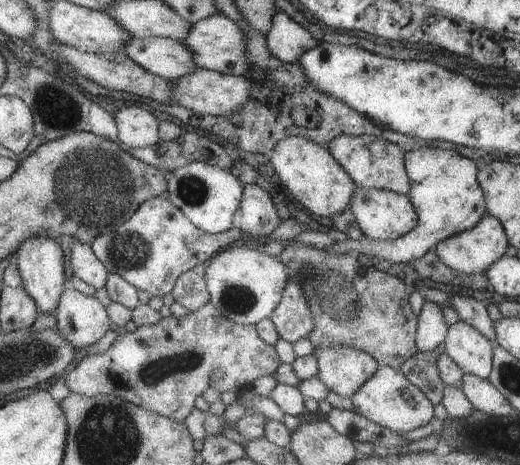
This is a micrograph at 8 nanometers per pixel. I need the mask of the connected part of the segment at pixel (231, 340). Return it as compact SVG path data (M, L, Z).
M209 301L197 312L188 312L181 317L165 317L159 324L143 325L135 332L127 331L105 352L83 357L65 377L65 384L70 392L81 396L113 395L185 423L185 418L195 409L195 400L207 388L215 388L219 393L237 393L250 387L258 378L275 375L281 362L277 348L261 338L256 325L243 325L229 320Z

